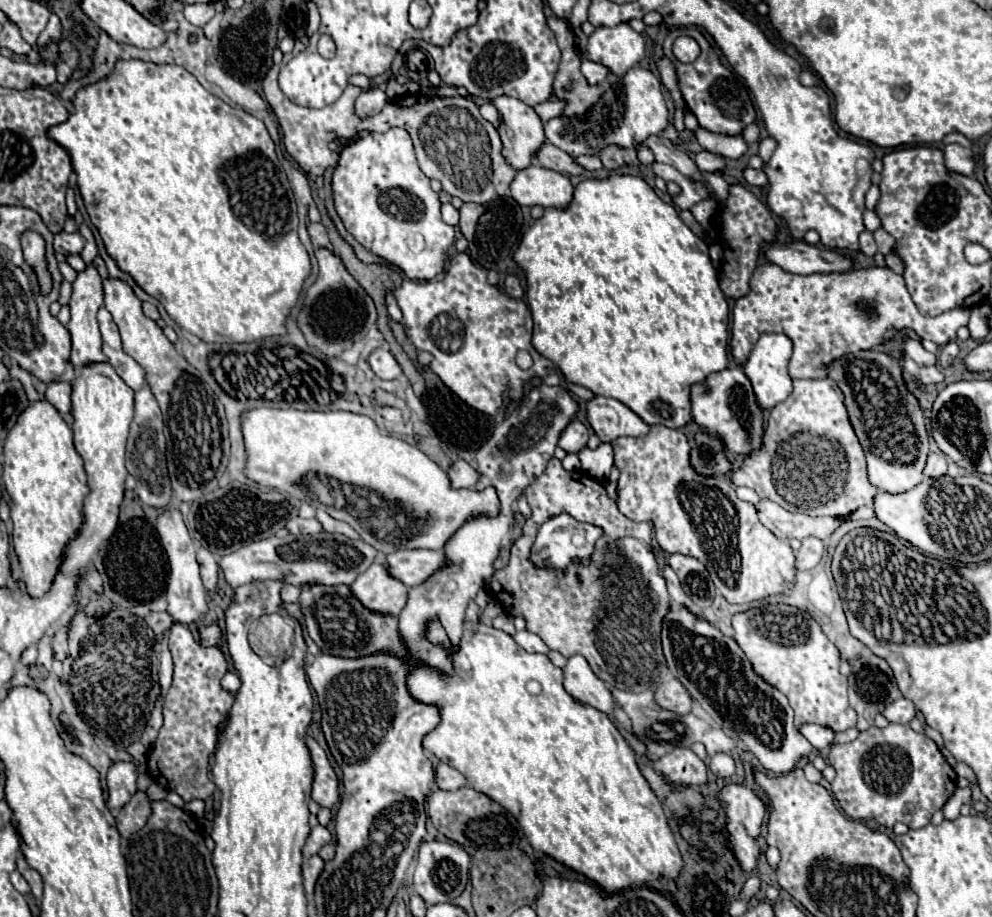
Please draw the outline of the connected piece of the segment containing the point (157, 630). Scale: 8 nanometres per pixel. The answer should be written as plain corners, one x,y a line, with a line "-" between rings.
161,611
161,613
145,615
145,623
153,629
155,641
161,641
161,639
163,639
163,633
165,633
167,629
171,629
173,619
171,619
171,615
167,615
167,611

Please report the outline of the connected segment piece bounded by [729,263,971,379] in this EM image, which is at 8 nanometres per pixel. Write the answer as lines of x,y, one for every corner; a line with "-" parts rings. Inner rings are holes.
763,263
751,275
749,285
749,295
741,297
733,309
731,357
741,367
763,333
783,333
793,341
793,355
789,359
791,379
825,379
833,361
861,349
873,349
895,339
905,329
915,331
919,339
945,345
957,339
957,329
967,325
971,315
971,309
955,307
939,317
923,317
905,287
905,279
881,267
803,277
787,273
779,265

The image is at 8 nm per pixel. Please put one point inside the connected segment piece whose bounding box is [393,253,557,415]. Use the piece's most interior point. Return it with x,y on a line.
474,332

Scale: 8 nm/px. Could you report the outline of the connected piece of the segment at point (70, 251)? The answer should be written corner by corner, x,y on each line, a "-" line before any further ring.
57,233
55,235
55,251
57,253
61,253
61,255
79,255
81,251
83,251
83,245
85,245
85,241
83,241
83,237
79,235
79,233

